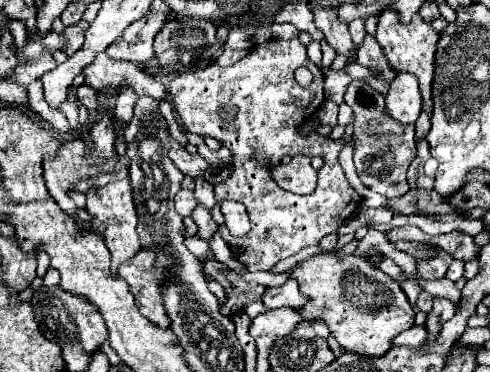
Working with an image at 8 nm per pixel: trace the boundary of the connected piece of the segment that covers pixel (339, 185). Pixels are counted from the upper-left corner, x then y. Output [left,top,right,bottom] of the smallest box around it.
[169,39,361,271]

